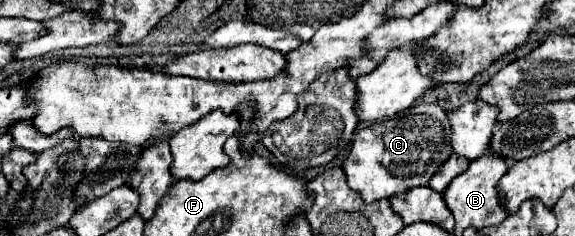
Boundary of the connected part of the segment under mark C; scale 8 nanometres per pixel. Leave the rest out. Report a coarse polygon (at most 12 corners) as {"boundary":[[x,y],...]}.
{"boundary":[[448,112],[360,128],[348,186],[366,204],[426,186],[452,156]]}

